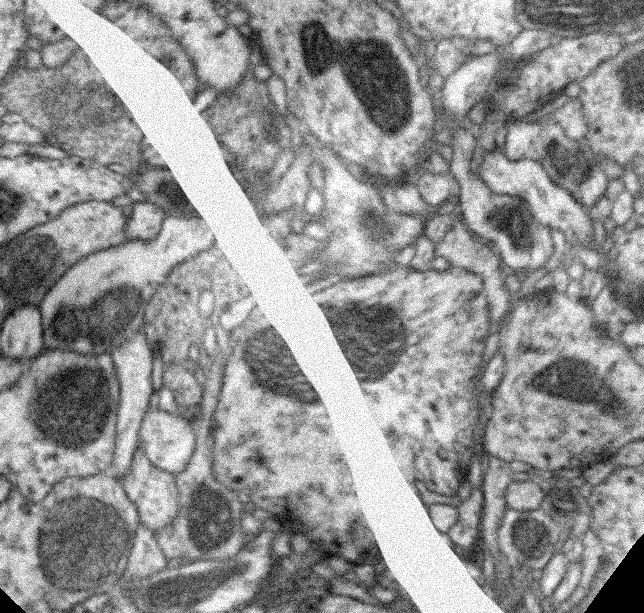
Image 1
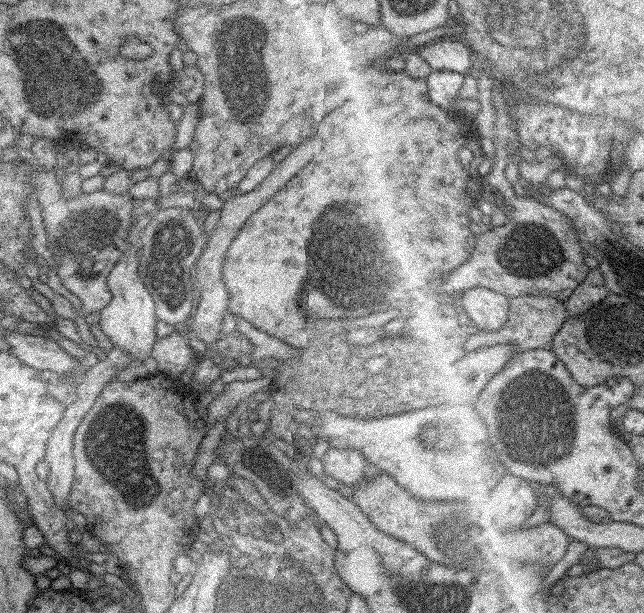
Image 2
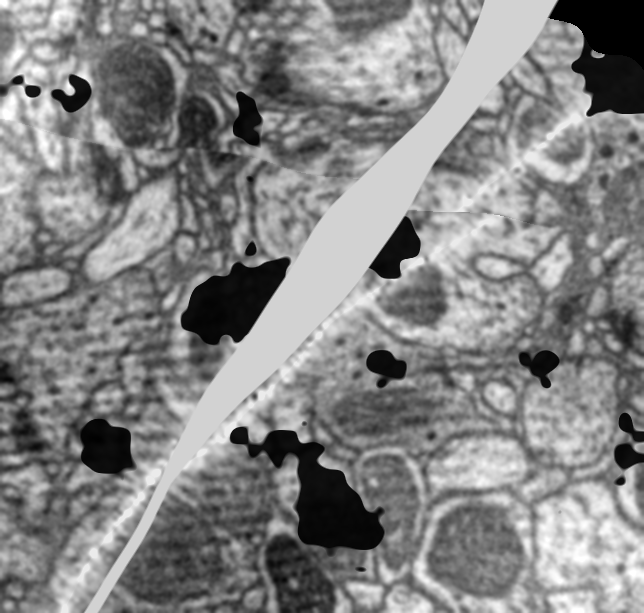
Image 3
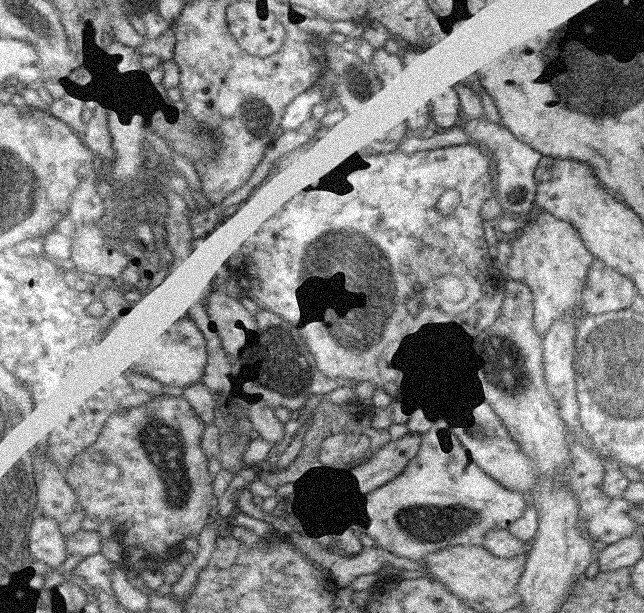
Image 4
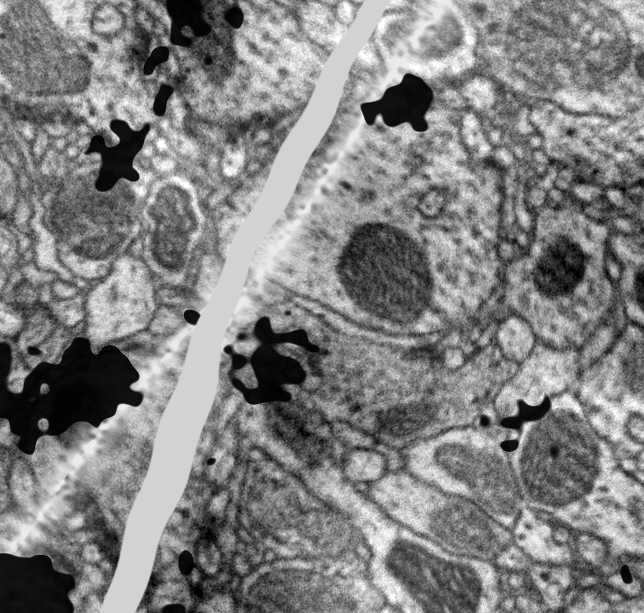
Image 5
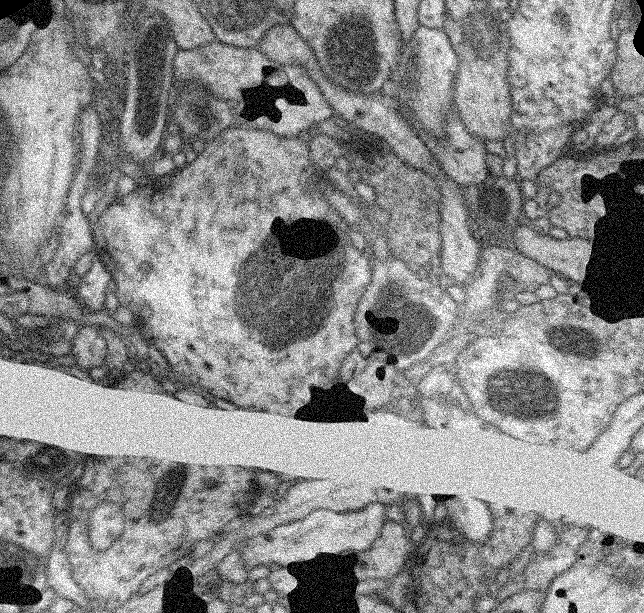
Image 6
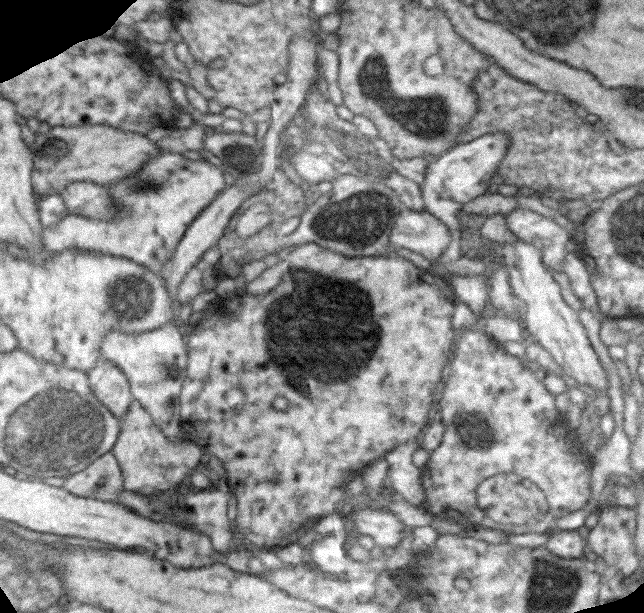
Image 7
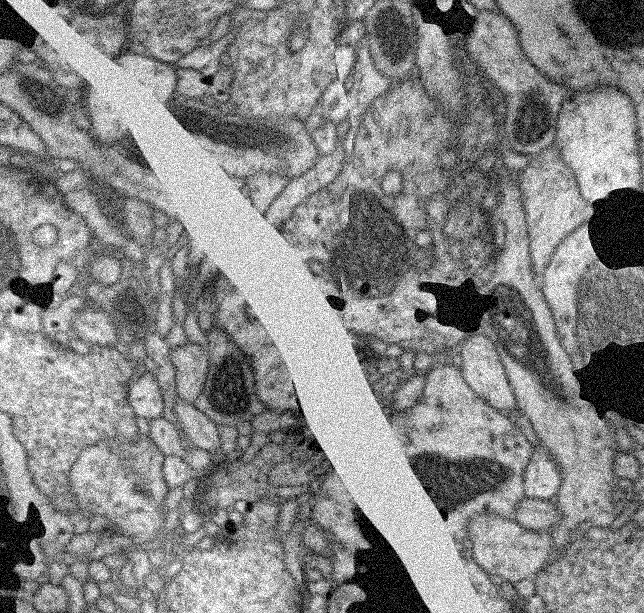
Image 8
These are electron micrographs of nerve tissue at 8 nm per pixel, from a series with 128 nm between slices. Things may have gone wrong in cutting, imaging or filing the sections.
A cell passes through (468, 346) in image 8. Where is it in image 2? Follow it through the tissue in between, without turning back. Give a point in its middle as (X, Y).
(545, 425)

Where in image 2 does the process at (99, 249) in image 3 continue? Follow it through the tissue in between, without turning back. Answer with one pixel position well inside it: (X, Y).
(130, 321)

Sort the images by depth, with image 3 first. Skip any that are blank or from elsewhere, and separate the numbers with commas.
3, 5, 2, 1, 6, 7, 4, 8

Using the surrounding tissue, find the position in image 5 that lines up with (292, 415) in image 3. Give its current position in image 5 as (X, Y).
(340, 438)

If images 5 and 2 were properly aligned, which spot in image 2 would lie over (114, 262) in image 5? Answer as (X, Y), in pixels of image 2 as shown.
(117, 286)

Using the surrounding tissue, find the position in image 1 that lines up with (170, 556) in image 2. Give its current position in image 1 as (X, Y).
(255, 14)

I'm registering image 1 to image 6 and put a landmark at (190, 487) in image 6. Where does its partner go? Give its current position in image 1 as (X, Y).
(529, 361)

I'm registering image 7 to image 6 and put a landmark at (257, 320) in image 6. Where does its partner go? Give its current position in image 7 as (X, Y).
(351, 356)

